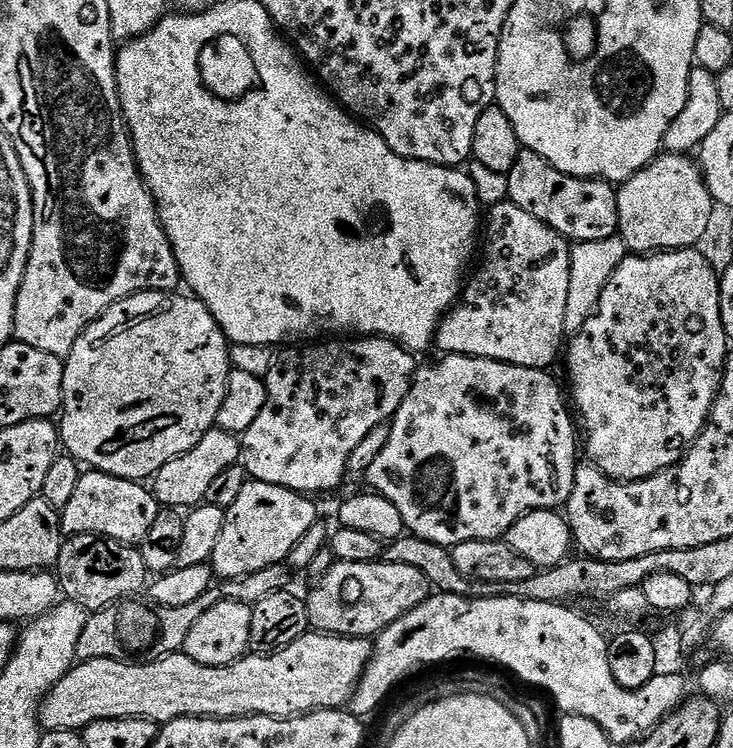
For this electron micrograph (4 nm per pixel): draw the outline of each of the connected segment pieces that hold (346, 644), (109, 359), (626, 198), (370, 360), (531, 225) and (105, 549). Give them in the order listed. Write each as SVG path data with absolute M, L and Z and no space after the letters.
M309 630L294 642L290 642L288 648L280 648L276 652L267 654L245 654L242 659L235 660L234 663L226 666L202 666L198 662L194 662L194 658L185 656L183 651L173 652L172 655L164 656L161 660L147 662L129 662L127 660L111 660L110 658L82 660L48 691L48 696L40 705L40 723L50 732L80 732L99 720L151 720L153 724L163 726L169 724L171 720L186 718L187 716L205 716L215 720L229 720L230 718L242 718L243 716L279 716L287 718L289 716L303 716L305 712L318 712L321 708L343 709L351 701L352 695L356 692L356 687L360 685L360 679L366 670L366 666L372 661L373 647L373 641L368 638L329 636L322 632Z
M139 292L128 296L125 300L120 300L107 308L80 335L78 342L74 342L74 350L70 350L70 354L64 360L64 406L58 420L58 427L63 451L80 461L81 465L118 478L144 482L155 477L156 473L162 470L162 466L166 466L166 462L194 450L194 446L202 442L207 432L216 427L222 398L226 398L226 382L230 371L230 342L203 302L191 294L180 295L167 292Z
M670 152L651 160L616 188L619 237L632 254L694 248L712 224L714 201L699 163L691 155Z
M364 336L363 338L336 338L333 344L320 344L324 342L312 342L309 348L296 348L300 346L288 346L283 349L281 356L277 355L272 362L272 368L269 370L264 381L266 386L266 394L268 401L266 406L262 406L262 414L258 414L254 426L250 426L250 430L246 430L240 437L240 460L244 465L245 472L251 479L258 482L270 482L274 486L282 486L289 488L295 492L303 492L305 494L316 494L312 492L332 492L339 486L343 480L346 480L348 471L348 459L350 453L354 451L354 446L358 446L358 442L362 442L362 438L366 438L366 434L370 434L370 430L374 430L374 426L379 424L388 424L392 417L395 416L398 406L402 406L402 402L406 398L406 394L412 385L412 377L416 374L418 367L417 357L409 352L407 348L397 344L391 338L382 336Z
M511 202L491 205L482 220L482 247L478 252L481 264L473 272L471 269L462 288L462 298L440 321L435 347L454 356L477 356L514 366L551 369L566 340L564 319L566 297L570 295L571 253L569 241L558 230L546 226L546 222L538 222L534 214L526 214L526 210Z
M94 534L67 537L61 543L60 557L54 565L54 572L60 581L61 593L78 606L87 608L89 613L102 610L115 600L143 593L150 580L139 547Z

